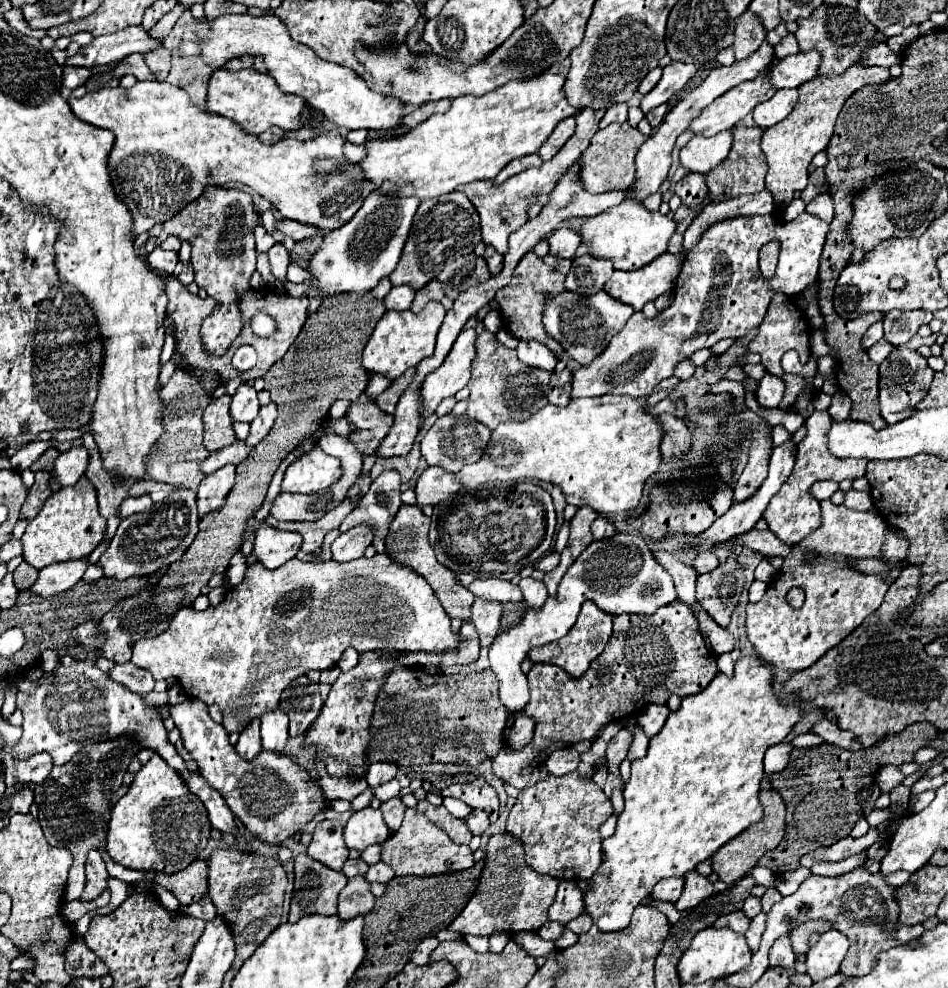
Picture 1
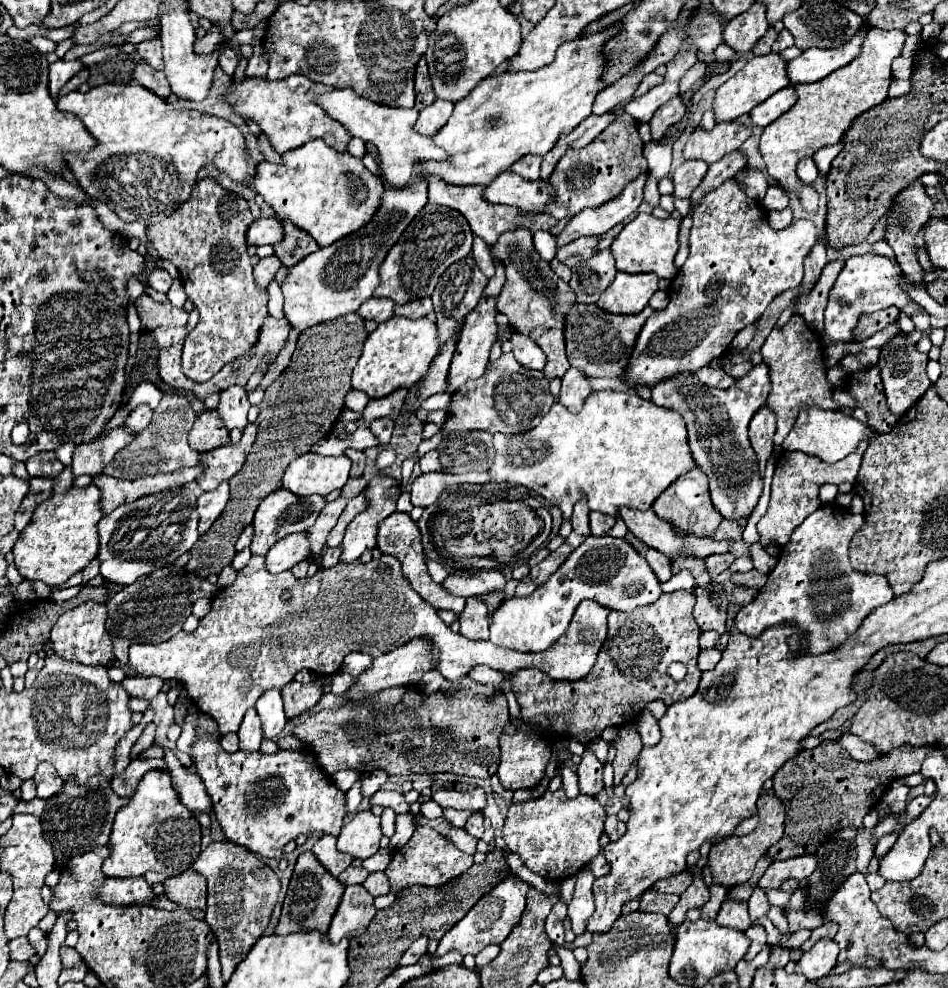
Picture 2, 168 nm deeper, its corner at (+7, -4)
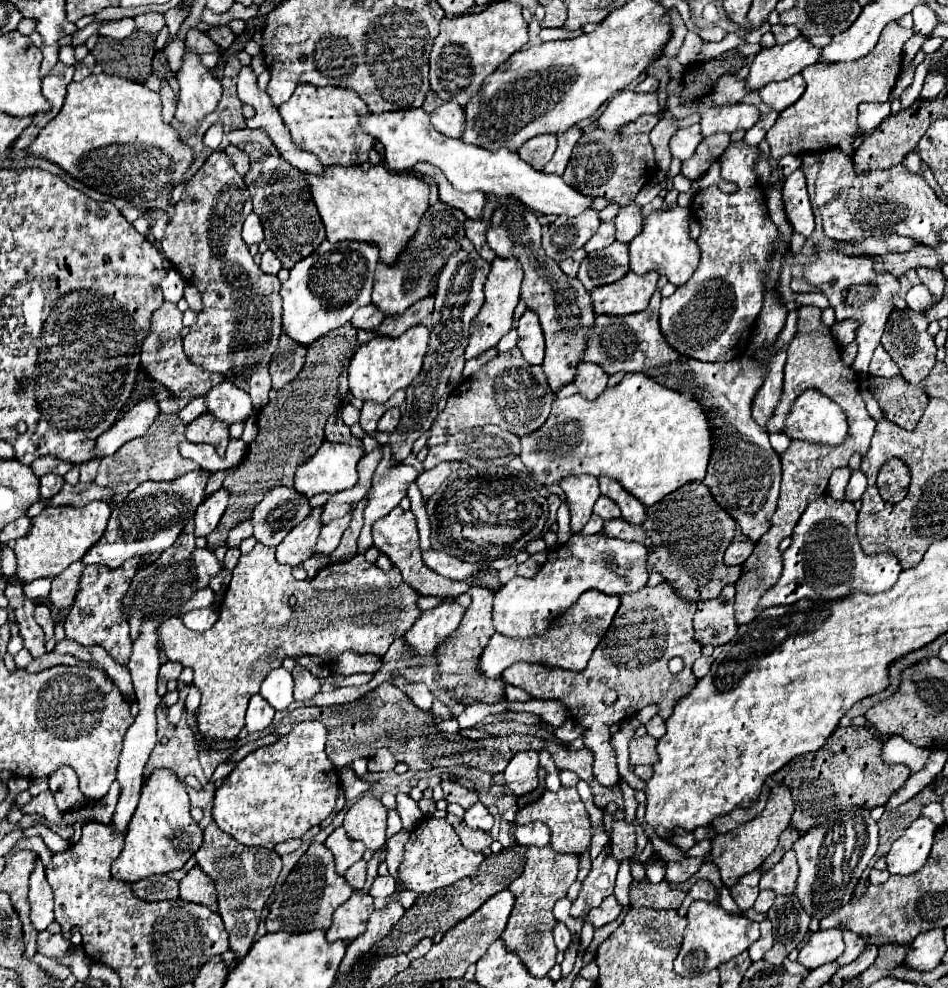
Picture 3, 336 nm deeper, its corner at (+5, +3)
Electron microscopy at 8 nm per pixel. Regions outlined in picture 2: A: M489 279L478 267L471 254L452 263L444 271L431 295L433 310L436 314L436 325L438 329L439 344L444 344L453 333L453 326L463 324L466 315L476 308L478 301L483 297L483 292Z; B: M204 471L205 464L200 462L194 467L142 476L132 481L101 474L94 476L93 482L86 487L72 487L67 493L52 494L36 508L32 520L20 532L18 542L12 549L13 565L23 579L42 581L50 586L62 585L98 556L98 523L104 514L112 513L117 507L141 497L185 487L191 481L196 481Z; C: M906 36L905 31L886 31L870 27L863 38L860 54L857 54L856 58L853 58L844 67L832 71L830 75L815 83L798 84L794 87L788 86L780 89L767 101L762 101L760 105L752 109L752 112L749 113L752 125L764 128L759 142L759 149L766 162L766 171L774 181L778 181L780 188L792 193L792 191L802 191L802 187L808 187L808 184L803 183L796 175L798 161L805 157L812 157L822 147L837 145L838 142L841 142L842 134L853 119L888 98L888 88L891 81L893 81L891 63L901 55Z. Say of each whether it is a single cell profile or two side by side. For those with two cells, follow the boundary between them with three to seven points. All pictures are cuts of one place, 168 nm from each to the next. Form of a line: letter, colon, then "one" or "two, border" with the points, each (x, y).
A: one
B: two, border (92, 483), (99, 489), (99, 503), (105, 513)
C: two, border (794, 87), (797, 96), (795, 103), (764, 128)

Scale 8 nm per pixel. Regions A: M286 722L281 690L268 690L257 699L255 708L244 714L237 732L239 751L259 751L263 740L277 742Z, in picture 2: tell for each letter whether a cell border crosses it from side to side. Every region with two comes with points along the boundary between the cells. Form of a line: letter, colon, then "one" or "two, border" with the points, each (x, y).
A: two, border (255, 708), (260, 724), (263, 739)

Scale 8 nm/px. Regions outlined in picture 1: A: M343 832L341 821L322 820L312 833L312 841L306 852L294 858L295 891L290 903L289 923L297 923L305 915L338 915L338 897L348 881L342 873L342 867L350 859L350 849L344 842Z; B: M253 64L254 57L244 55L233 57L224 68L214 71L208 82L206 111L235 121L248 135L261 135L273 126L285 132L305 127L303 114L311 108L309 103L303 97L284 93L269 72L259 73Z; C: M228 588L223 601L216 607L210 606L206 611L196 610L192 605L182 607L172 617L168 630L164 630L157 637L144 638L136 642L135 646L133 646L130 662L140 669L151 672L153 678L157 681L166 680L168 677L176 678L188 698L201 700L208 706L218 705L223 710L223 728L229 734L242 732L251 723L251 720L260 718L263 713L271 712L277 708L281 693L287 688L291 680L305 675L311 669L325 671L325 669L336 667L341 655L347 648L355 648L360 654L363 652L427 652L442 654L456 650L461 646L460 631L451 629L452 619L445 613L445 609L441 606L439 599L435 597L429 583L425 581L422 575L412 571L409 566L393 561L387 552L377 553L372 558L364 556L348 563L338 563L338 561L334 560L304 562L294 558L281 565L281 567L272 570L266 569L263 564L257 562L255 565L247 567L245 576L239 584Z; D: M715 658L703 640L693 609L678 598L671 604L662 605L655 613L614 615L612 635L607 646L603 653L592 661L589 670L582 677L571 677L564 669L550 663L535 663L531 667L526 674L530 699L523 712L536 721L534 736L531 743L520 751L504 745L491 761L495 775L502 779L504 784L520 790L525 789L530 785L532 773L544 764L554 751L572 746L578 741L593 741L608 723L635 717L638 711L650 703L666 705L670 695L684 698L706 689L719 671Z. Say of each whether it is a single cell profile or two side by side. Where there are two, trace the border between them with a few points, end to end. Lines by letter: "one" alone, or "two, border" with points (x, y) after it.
A: two, border (305, 852), (326, 866), (341, 870)
B: two, border (224, 68), (228, 70), (252, 68)
C: one
D: one

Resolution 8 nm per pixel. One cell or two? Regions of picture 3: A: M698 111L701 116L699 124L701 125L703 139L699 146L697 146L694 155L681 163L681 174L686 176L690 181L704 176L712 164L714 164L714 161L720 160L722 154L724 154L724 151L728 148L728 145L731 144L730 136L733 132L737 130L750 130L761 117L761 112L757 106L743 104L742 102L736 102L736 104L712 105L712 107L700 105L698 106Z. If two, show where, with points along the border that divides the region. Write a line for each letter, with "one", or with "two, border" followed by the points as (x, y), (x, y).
A: two, border (730, 134), (718, 132), (703, 137)

